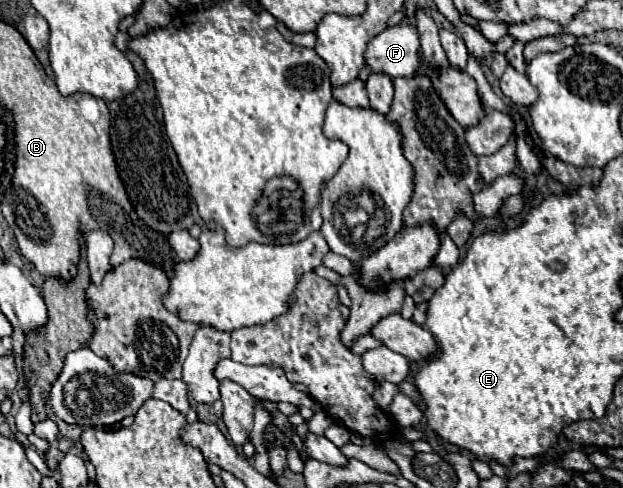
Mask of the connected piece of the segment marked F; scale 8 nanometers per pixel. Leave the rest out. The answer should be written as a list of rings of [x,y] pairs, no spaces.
[[[396,25],[378,33],[366,47],[364,61],[372,73],[384,73],[392,79],[396,77],[414,77],[420,65],[420,39],[416,27],[410,25]]]

